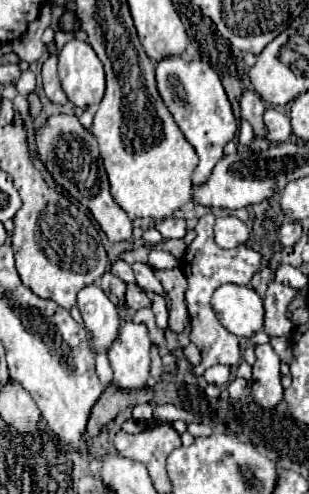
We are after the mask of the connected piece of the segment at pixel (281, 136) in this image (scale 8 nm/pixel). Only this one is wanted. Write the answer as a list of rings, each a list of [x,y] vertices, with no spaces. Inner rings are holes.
[[[267,108],[265,112],[265,124],[269,128],[269,140],[271,142],[285,142],[291,136],[291,122],[287,114],[277,112],[275,108]]]

